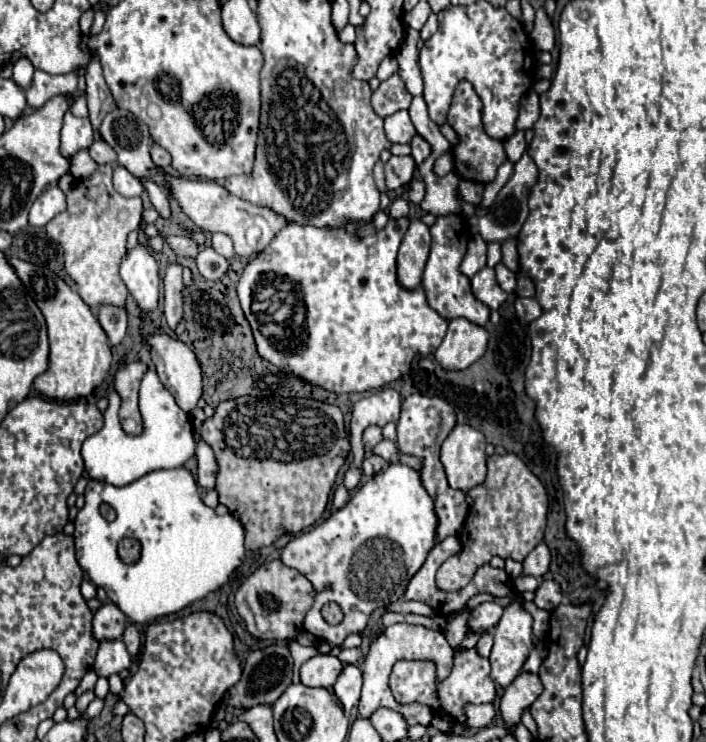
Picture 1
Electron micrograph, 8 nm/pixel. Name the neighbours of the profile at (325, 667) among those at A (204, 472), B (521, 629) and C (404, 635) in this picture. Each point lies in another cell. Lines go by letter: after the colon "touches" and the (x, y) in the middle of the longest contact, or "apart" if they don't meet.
A: apart
B: apart
C: apart

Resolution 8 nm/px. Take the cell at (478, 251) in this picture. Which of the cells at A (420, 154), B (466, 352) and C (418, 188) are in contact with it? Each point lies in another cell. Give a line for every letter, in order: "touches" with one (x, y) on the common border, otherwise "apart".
A: apart
B: apart
C: apart

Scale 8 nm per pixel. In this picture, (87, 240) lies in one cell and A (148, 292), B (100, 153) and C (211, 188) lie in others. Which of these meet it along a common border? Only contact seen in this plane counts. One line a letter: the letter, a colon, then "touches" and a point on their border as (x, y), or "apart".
A: touches (120, 276)
B: touches (106, 163)
C: apart

